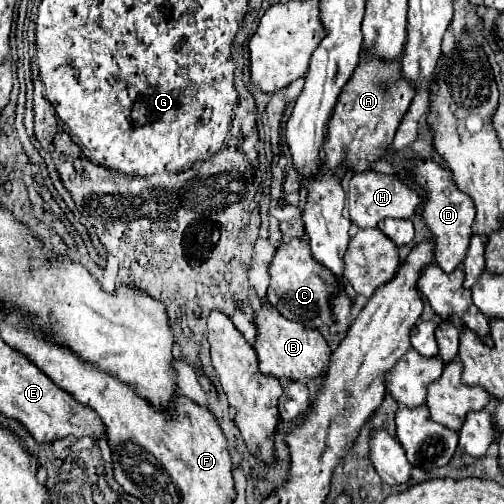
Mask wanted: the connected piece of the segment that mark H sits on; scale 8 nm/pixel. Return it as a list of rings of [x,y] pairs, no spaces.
[[[380,172],[354,174],[348,182],[346,202],[350,208],[350,220],[360,228],[376,228],[384,218],[412,218],[412,214],[422,206],[424,198],[418,190],[412,190],[398,176],[386,176]]]

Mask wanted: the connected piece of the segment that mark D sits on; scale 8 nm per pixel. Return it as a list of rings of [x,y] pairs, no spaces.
[[[426,160],[426,162],[418,162],[412,168],[412,172],[416,176],[416,182],[428,190],[428,198],[424,202],[422,216],[426,216],[426,224],[436,240],[436,246],[434,246],[436,264],[446,274],[450,274],[464,262],[464,254],[468,254],[468,240],[472,238],[472,222],[476,216],[474,204],[466,194],[462,194],[458,190],[458,186],[454,186],[454,180],[450,178],[450,172],[444,166],[436,164],[432,160]]]

